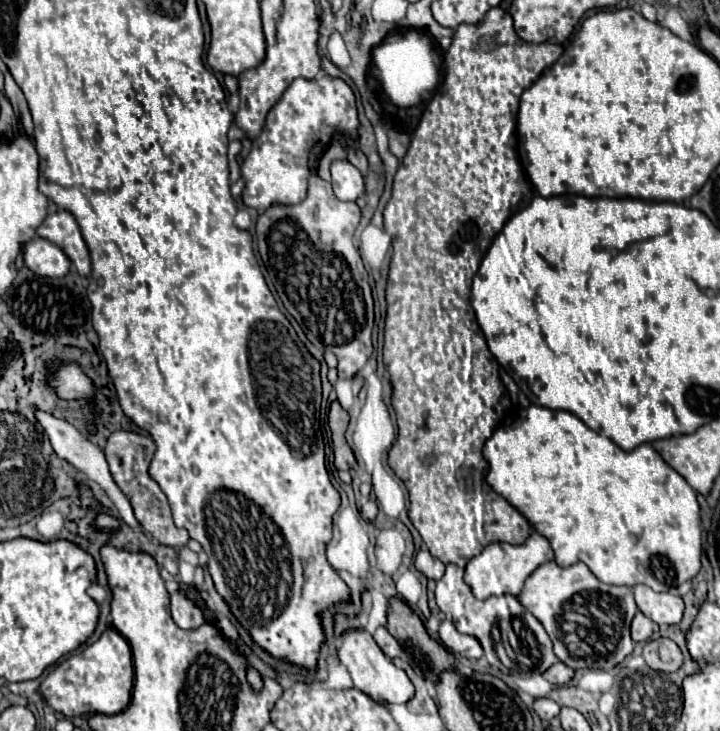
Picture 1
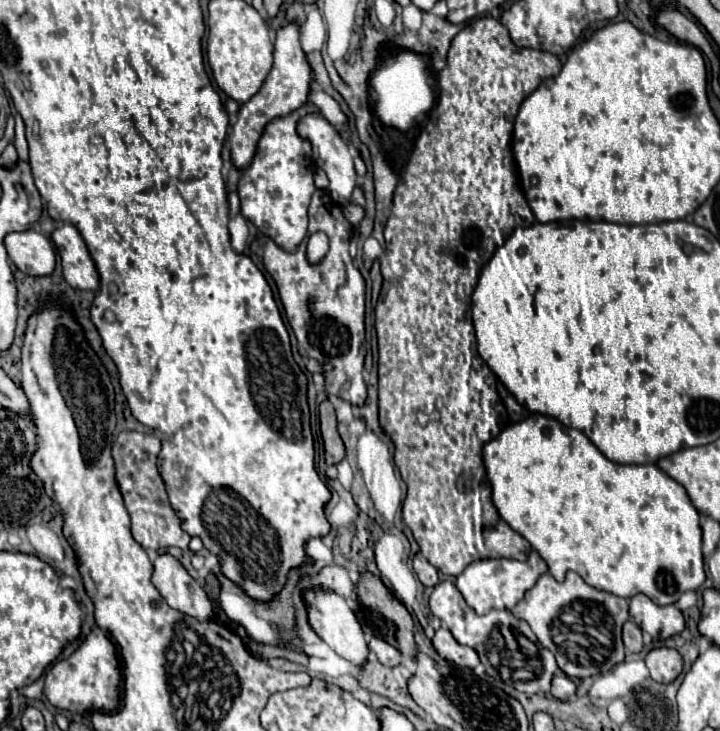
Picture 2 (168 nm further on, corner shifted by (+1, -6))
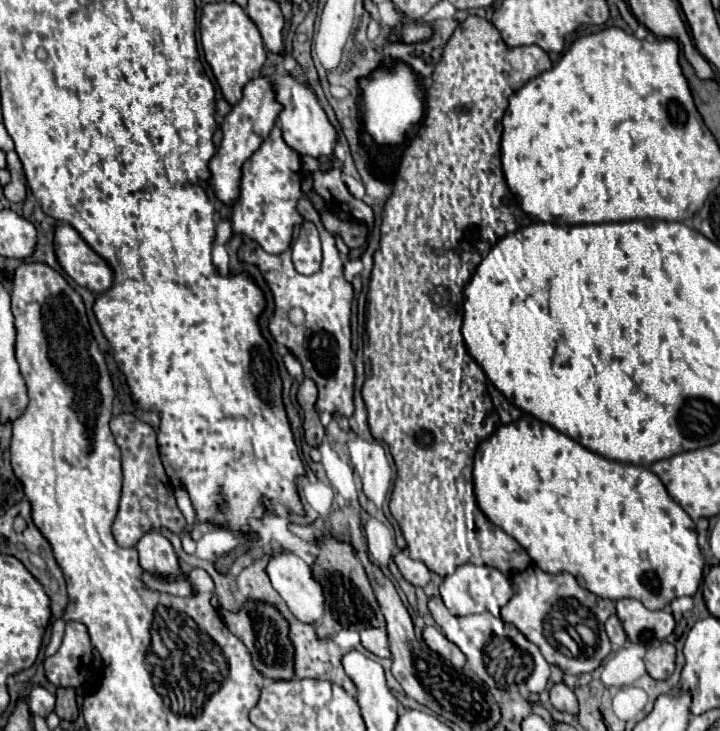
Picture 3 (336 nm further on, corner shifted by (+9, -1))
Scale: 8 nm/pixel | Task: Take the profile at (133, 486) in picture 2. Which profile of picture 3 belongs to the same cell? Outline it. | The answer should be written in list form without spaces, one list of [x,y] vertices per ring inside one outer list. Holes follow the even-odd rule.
[[[121,413],[111,419],[111,433],[121,449],[123,463],[123,495],[111,527],[115,541],[121,547],[135,547],[137,539],[149,529],[171,529],[173,533],[181,533],[185,529],[185,517],[175,503],[173,485],[163,469],[153,427],[131,413]]]

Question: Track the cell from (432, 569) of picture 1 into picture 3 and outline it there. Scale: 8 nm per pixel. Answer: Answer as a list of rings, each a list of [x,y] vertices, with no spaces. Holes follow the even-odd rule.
[[[399,551],[395,557],[393,557],[399,573],[415,587],[425,587],[431,579],[431,571],[425,567],[423,561],[415,561],[411,559],[405,551]]]

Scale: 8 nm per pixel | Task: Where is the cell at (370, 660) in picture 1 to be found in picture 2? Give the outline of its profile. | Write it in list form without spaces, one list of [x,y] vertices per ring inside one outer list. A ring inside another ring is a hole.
[[[307,592],[305,594],[307,602],[309,602],[309,622],[313,626],[313,630],[319,634],[321,640],[325,640],[339,656],[343,656],[345,660],[349,660],[353,666],[361,668],[367,660],[369,660],[369,646],[365,642],[363,630],[361,630],[361,622],[355,616],[355,612],[349,608],[349,602],[333,592]]]

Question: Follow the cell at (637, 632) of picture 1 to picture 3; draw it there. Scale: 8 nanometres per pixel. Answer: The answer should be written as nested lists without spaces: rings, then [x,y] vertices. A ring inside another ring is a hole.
[[[611,615],[611,617],[607,619],[605,631],[607,631],[607,635],[609,635],[609,639],[611,639],[613,645],[623,645],[625,639],[627,639],[627,635],[625,635],[625,631],[623,631],[621,621],[617,619],[617,615]]]

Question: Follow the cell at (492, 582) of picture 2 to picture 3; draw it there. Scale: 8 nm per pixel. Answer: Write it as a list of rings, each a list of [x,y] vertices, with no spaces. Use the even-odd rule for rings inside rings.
[[[465,563],[465,565],[457,567],[457,571],[451,577],[443,579],[439,593],[441,593],[441,599],[443,599],[443,603],[451,615],[463,617],[463,615],[489,611],[491,615],[499,617],[499,609],[511,599],[513,589],[511,589],[509,577],[503,575],[501,571],[497,571],[493,567],[485,567],[485,565],[477,567],[473,563]]]

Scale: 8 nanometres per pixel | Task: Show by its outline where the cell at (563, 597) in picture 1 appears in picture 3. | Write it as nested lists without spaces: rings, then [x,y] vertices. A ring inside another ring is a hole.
[[[529,565],[525,571],[509,575],[513,597],[501,607],[501,619],[513,623],[531,643],[539,647],[543,657],[567,675],[583,675],[595,671],[611,653],[611,641],[605,635],[605,619],[613,615],[615,603],[595,597],[581,589],[573,575],[549,575]]]

